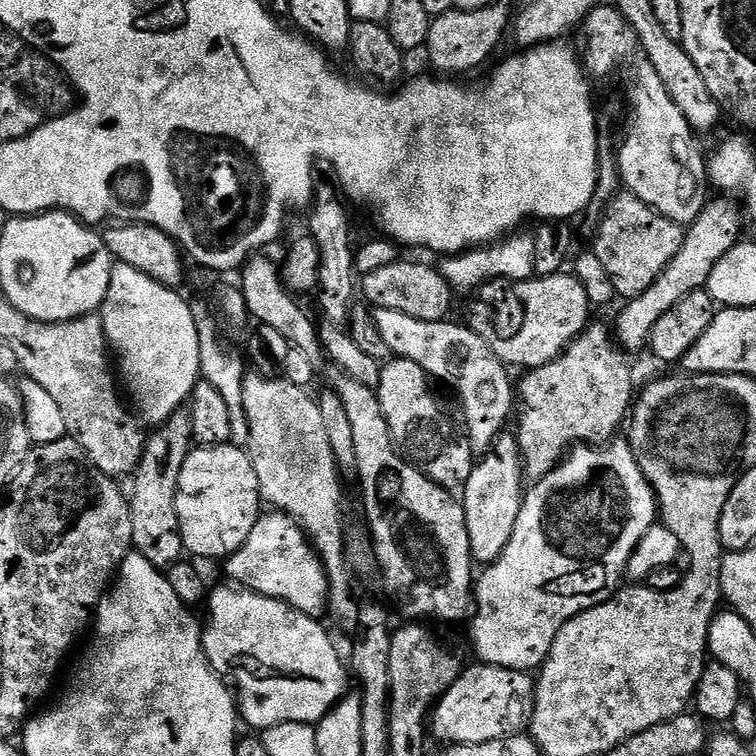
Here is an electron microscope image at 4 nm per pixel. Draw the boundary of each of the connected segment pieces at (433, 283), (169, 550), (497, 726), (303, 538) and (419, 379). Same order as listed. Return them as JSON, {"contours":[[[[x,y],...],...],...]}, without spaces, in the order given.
{"contours":[[[[407,258],[398,259],[394,262],[394,266],[385,266],[383,270],[365,276],[362,280],[363,299],[372,308],[398,310],[398,314],[410,314],[410,318],[418,318],[422,322],[438,322],[449,319],[448,311],[452,308],[452,295],[454,295],[454,289],[439,267],[431,268],[428,264],[415,264],[414,261],[407,260]]],[[[191,411],[175,412],[153,432],[156,433],[147,437],[144,457],[134,473],[134,494],[130,497],[132,546],[150,558],[156,568],[167,570],[185,555],[178,522],[178,478],[182,478],[182,466],[186,466],[186,458],[194,447]]],[[[483,662],[469,663],[460,677],[440,697],[430,716],[430,732],[438,739],[449,736],[452,744],[494,742],[494,738],[519,736],[531,725],[536,706],[536,681],[527,672],[516,672],[513,668],[499,668]]],[[[279,510],[261,515],[254,530],[250,530],[250,538],[246,538],[240,549],[228,557],[226,567],[232,579],[229,581],[271,600],[283,600],[307,616],[323,617],[329,605],[328,571],[319,552],[312,547],[308,533],[291,516]]],[[[393,358],[380,369],[380,387],[375,389],[376,397],[380,400],[382,414],[388,423],[388,433],[401,456],[414,465],[426,478],[433,480],[438,486],[449,490],[463,489],[464,483],[470,478],[474,467],[474,453],[471,443],[463,435],[456,433],[456,428],[444,417],[436,396],[432,393],[433,385],[427,372],[418,366],[418,362]]]]}

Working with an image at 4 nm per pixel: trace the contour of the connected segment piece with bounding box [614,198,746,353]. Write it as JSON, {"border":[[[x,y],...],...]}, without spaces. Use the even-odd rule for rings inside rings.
{"border":[[[709,199],[702,214],[698,214],[694,223],[687,225],[682,250],[678,250],[670,266],[666,266],[666,270],[662,270],[662,274],[654,278],[654,286],[650,286],[646,294],[638,294],[638,298],[629,300],[623,305],[625,308],[617,314],[616,324],[614,323],[614,336],[621,348],[629,353],[638,351],[640,347],[643,349],[654,330],[654,322],[658,322],[658,318],[662,318],[662,314],[666,314],[666,310],[670,310],[670,306],[678,302],[678,298],[699,288],[706,288],[711,270],[742,240],[745,235],[743,234],[744,224],[746,225],[745,213],[737,201],[736,204],[732,201],[735,199],[724,199],[728,200]]]}

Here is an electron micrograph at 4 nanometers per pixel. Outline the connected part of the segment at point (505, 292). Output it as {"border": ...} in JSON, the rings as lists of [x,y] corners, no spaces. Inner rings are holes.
{"border":[[[575,274],[517,280],[508,287],[503,280],[490,280],[480,285],[478,295],[480,300],[468,308],[466,323],[480,333],[488,343],[488,349],[505,366],[513,369],[546,366],[546,362],[562,355],[590,323],[588,295]]]}

